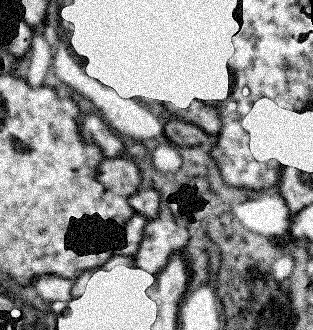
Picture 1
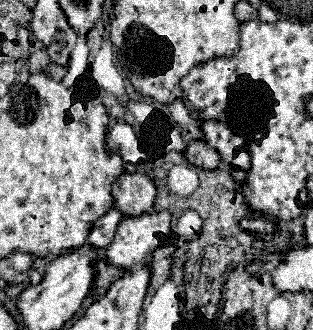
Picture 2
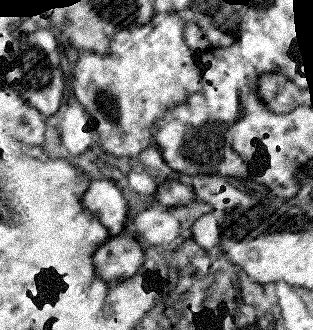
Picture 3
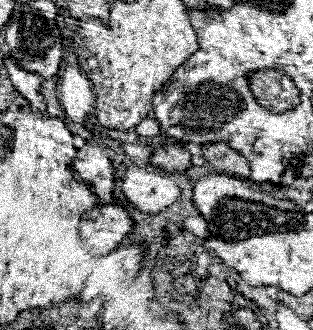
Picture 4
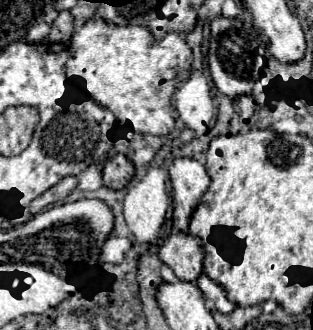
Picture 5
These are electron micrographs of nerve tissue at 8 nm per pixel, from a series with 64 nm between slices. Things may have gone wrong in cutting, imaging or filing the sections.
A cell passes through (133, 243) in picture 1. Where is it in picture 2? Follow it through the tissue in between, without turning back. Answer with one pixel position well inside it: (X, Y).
(104, 231)

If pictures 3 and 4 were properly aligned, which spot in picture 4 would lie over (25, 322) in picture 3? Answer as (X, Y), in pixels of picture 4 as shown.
(19, 275)

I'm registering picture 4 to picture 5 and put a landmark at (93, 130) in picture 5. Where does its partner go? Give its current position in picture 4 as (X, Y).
(176, 112)

